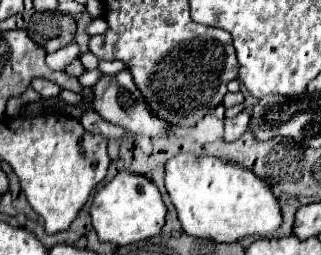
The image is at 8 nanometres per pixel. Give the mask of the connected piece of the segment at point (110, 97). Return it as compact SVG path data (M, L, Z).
M128 70L116 74L116 76L108 76L104 74L98 84L94 86L94 100L92 100L94 110L104 116L104 120L108 120L110 124L116 124L120 128L124 128L126 132L134 134L134 136L146 136L146 138L164 138L168 136L172 124L168 124L166 120L162 120L160 116L156 116L156 112L152 112L152 108L148 108L146 100L142 98L140 90L134 84L134 78Z

